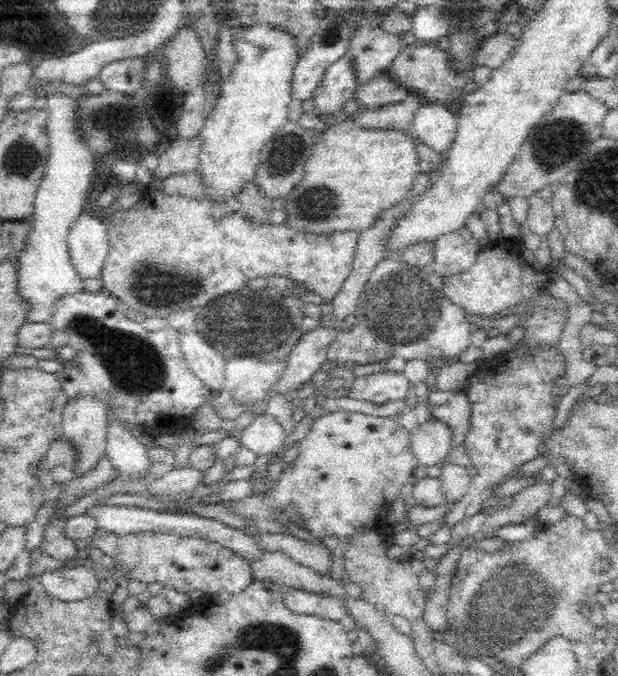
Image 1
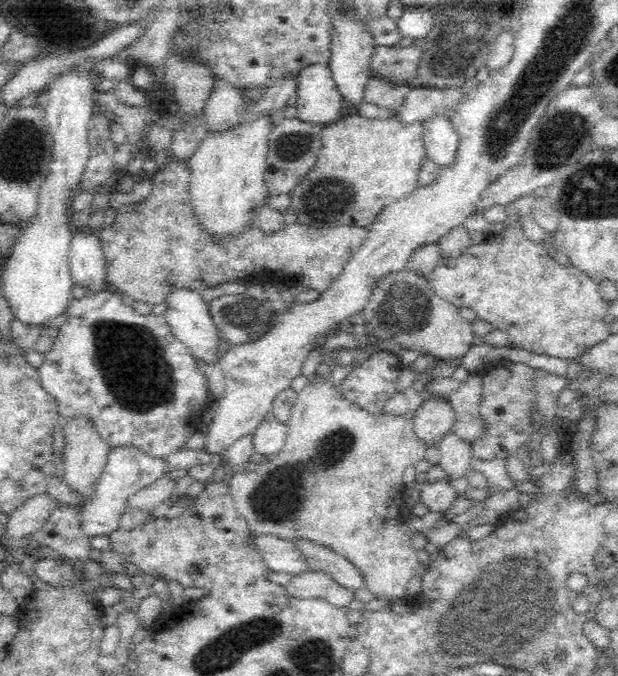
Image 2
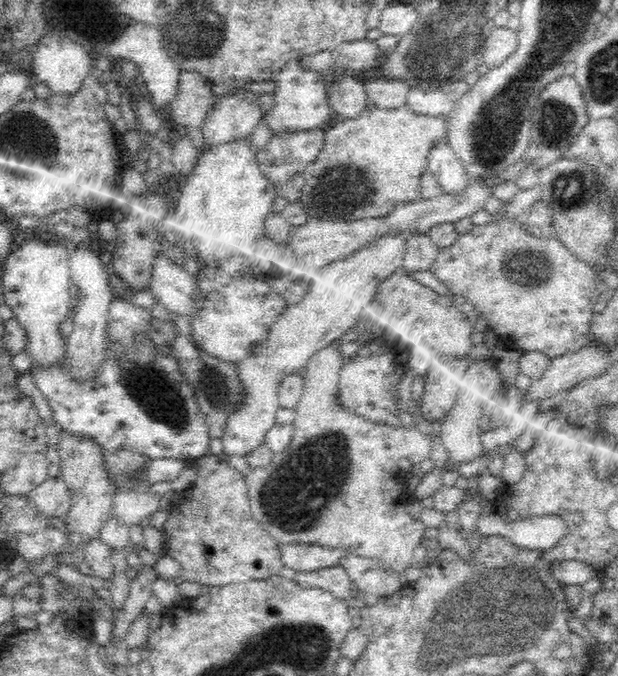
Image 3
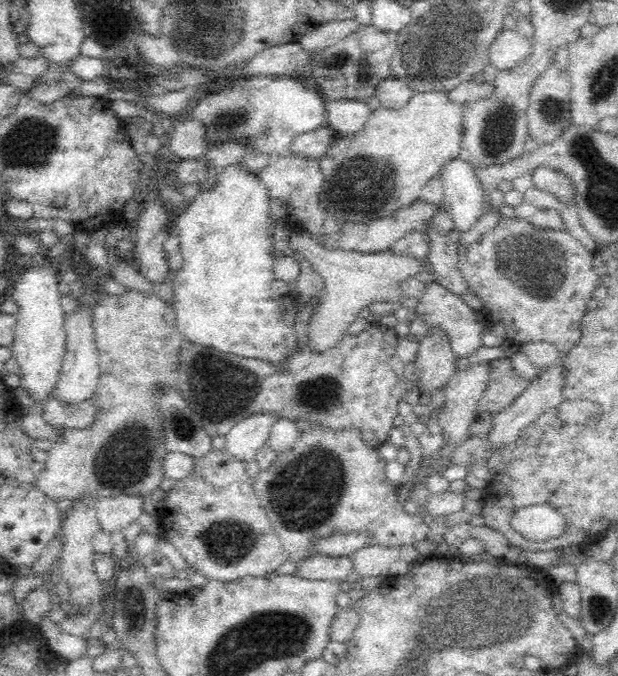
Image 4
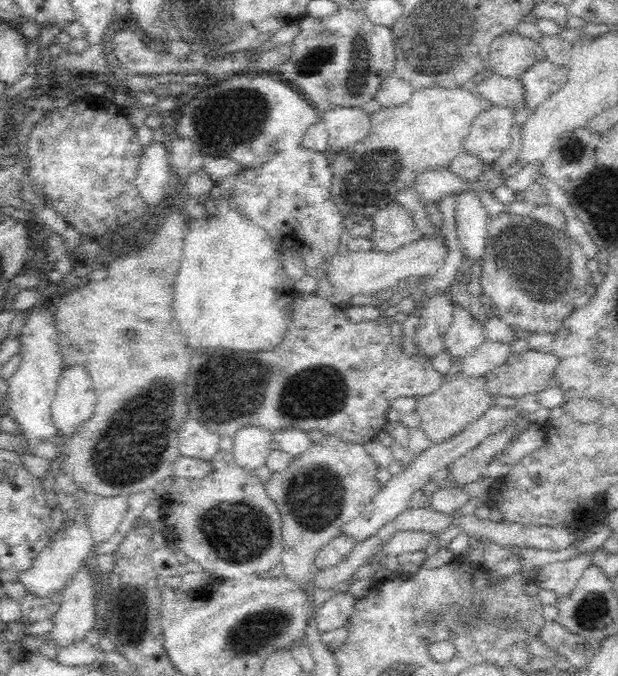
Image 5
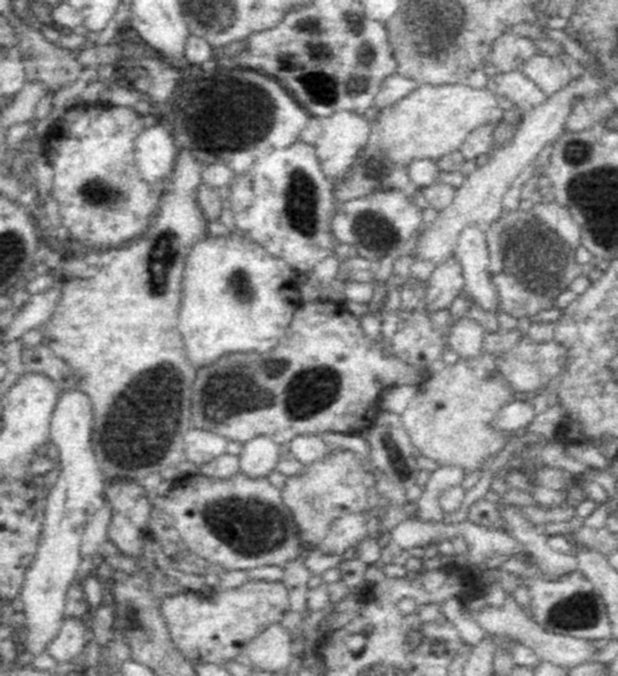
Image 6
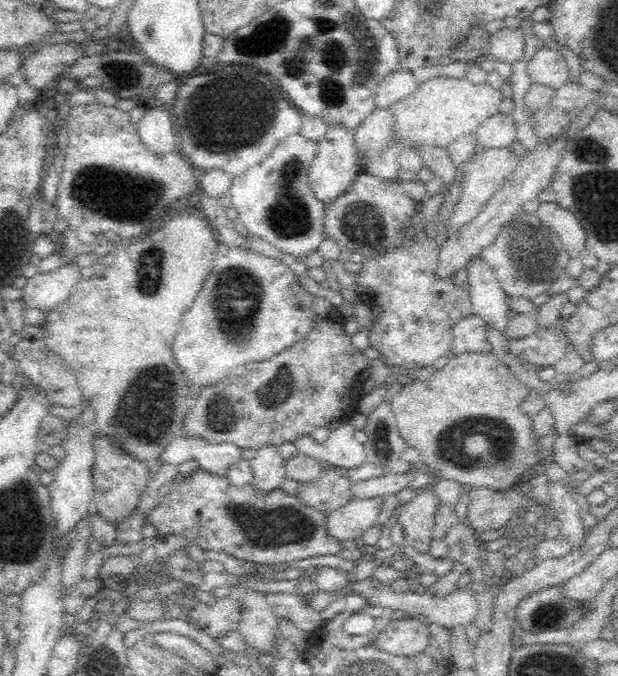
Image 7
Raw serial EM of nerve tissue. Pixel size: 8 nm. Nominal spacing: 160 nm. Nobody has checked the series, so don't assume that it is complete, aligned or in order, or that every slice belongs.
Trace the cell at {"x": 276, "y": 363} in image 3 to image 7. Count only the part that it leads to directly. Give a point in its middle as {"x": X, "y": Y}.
{"x": 269, "y": 472}

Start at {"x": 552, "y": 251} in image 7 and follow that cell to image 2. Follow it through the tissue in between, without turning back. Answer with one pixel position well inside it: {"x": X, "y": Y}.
{"x": 548, "y": 307}

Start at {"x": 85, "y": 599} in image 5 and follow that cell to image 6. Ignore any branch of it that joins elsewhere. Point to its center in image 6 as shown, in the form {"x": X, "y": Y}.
{"x": 66, "y": 648}

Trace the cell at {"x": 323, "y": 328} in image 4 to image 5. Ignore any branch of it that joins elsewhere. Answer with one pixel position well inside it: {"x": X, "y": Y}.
{"x": 362, "y": 273}

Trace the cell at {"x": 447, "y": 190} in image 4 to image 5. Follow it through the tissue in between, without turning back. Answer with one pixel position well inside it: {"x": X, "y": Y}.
{"x": 471, "y": 218}

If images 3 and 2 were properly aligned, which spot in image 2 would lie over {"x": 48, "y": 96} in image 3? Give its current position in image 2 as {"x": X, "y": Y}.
{"x": 52, "y": 98}

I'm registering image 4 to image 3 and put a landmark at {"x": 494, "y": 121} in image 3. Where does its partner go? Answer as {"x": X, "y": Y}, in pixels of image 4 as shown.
{"x": 498, "y": 123}

